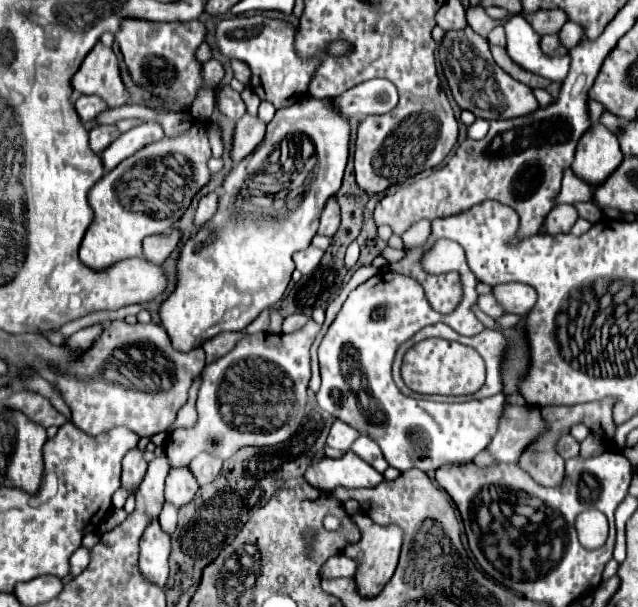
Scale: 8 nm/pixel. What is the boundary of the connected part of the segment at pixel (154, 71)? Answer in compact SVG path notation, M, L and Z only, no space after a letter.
M124 20L122 30L116 34L124 62L132 80L146 88L150 94L170 104L192 104L196 92L202 88L200 62L194 58L196 48L204 42L206 28L198 20L192 22L144 22Z

